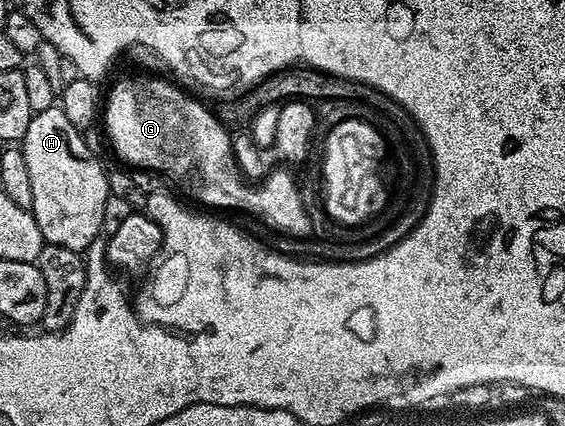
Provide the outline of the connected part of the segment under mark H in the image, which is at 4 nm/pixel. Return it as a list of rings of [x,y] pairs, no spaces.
[[[53,105],[44,112],[33,114],[22,140],[26,169],[30,169],[30,189],[34,193],[30,210],[32,216],[36,218],[36,224],[45,243],[66,245],[66,249],[74,249],[81,253],[87,252],[87,247],[96,238],[101,238],[102,213],[106,209],[106,201],[110,194],[105,168],[100,168],[99,161],[84,144],[84,138],[77,127],[70,125],[64,110],[59,105]]]

